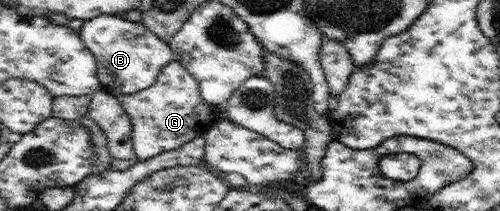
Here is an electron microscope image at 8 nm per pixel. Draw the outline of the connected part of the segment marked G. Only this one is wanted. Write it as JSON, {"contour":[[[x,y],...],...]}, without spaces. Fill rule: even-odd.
{"contour":[[[176,59],[165,65],[152,86],[134,92],[134,94],[119,94],[116,97],[130,120],[134,155],[140,160],[150,159],[158,154],[176,150],[186,142],[194,141],[198,136],[204,137],[215,123],[213,113],[216,106],[207,103],[201,97],[198,81]]]}

